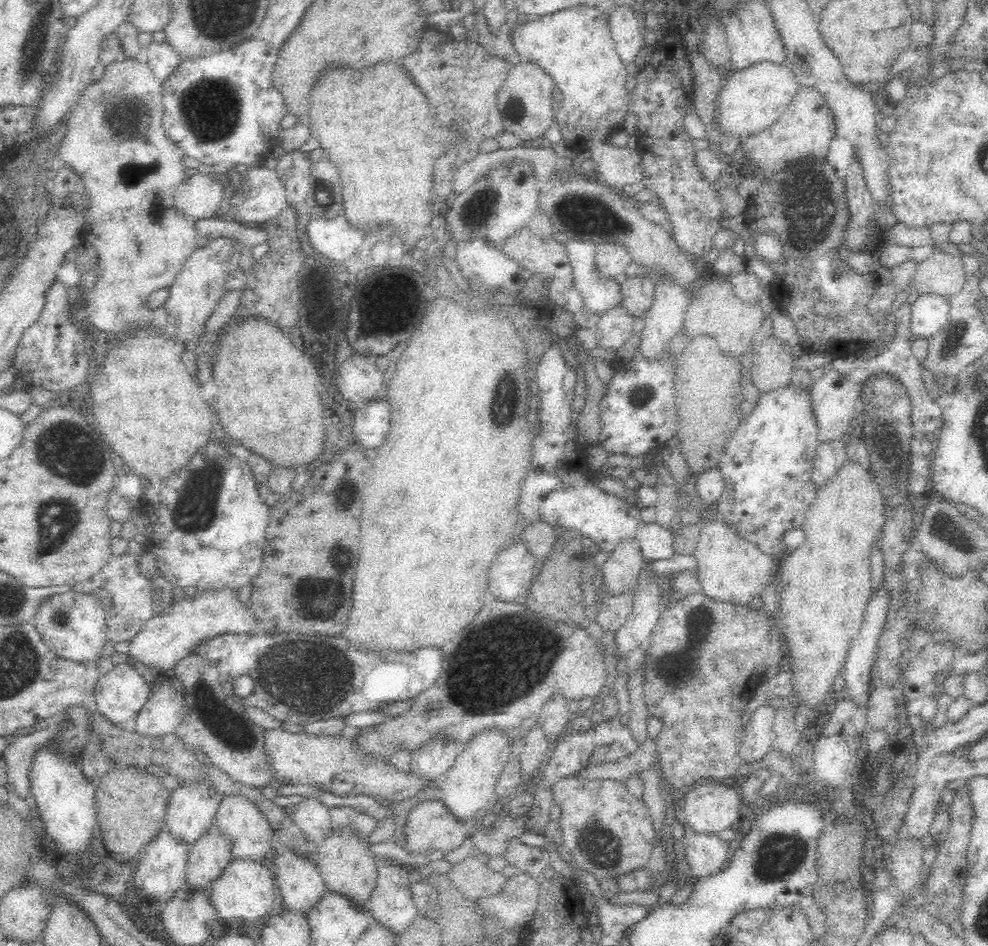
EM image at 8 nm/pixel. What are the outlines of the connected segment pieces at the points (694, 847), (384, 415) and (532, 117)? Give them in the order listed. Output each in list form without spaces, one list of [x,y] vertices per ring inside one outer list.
[[[690,826],[685,828],[683,844],[691,874],[696,880],[719,875],[734,848],[718,835],[699,833]]]
[[[380,400],[380,402],[372,401],[356,412],[354,416],[354,428],[346,430],[350,434],[356,436],[355,439],[360,440],[358,444],[362,444],[370,454],[379,446],[384,444],[388,431],[390,430],[390,408],[388,402]]]
[[[522,58],[518,64],[510,66],[508,74],[496,88],[496,104],[500,111],[505,130],[513,132],[523,145],[543,136],[544,132],[554,124],[552,122],[552,92],[554,80],[552,76],[536,62]]]

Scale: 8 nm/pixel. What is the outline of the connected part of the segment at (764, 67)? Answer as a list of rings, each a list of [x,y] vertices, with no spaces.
[[[758,60],[744,68],[727,69],[719,94],[719,123],[723,134],[740,139],[750,132],[760,132],[776,122],[799,91],[800,82],[787,61]]]

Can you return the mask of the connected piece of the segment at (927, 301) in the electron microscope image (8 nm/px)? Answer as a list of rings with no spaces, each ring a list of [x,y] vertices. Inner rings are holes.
[[[922,292],[913,303],[911,329],[916,338],[930,338],[948,323],[950,297],[937,292]]]

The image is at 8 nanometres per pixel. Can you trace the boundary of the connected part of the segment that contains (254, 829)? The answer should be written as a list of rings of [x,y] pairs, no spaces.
[[[244,793],[222,795],[214,822],[220,827],[220,830],[230,835],[233,846],[231,856],[263,858],[272,848],[270,841],[274,825],[268,821],[266,814],[258,807],[258,803],[254,803],[254,799],[246,797]]]

